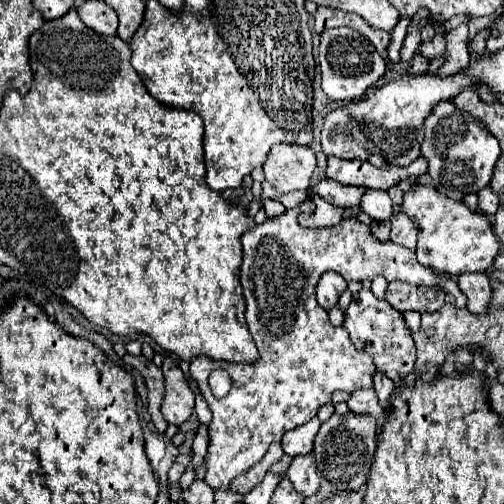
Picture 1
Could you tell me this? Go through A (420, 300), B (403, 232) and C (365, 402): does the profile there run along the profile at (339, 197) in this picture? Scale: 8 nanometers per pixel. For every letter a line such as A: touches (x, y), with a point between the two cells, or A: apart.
A: apart
B: apart
C: apart

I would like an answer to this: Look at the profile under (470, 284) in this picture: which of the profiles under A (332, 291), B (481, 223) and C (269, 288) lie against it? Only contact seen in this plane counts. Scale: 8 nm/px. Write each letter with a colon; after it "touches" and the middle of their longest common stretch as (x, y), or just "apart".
A: apart
B: touches (472, 272)
C: touches (462, 292)

